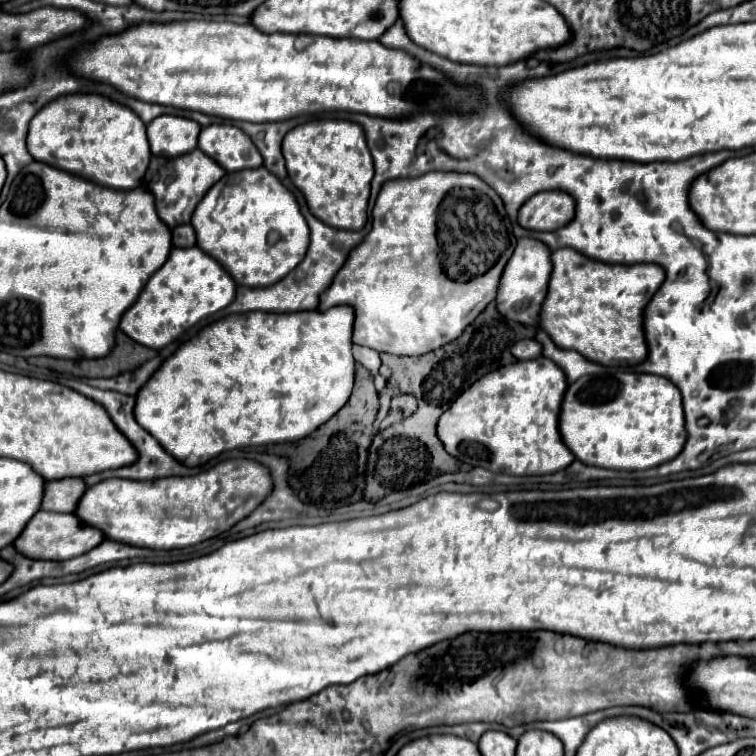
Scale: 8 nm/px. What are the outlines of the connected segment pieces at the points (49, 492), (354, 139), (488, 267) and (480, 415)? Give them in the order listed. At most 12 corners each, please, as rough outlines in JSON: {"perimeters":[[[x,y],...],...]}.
{"perimeters":[[[81,477],[47,481],[41,509],[75,513]],[[297,125],[283,139],[315,217],[365,225],[373,161],[361,125]],[[471,173],[387,181],[319,309],[423,355],[497,297],[515,249]],[[565,371],[487,373],[437,423],[447,453],[507,475],[567,469]]]}

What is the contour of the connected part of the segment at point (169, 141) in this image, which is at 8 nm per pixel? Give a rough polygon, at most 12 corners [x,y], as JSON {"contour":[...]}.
{"contour":[[177,115],[147,125],[153,155],[197,147],[201,125]]}

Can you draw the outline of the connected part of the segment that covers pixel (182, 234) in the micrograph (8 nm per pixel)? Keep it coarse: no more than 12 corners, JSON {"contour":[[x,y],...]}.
{"contour":[[191,225],[173,229],[175,247],[193,247],[195,229]]}

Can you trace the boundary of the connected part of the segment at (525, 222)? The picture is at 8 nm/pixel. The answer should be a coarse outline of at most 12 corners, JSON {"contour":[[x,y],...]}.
{"contour":[[559,189],[533,195],[519,223],[555,231],[575,217],[575,199]]}

